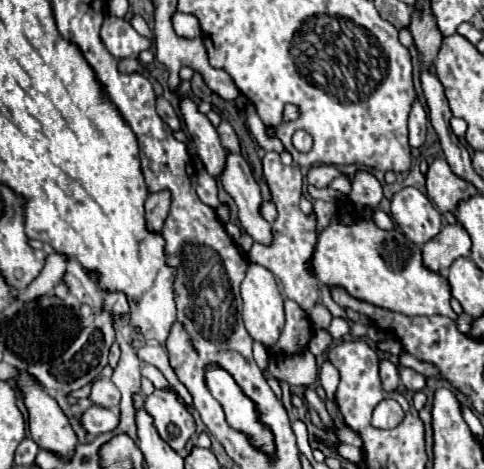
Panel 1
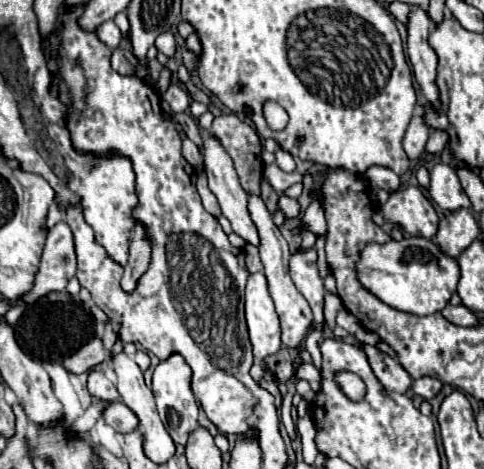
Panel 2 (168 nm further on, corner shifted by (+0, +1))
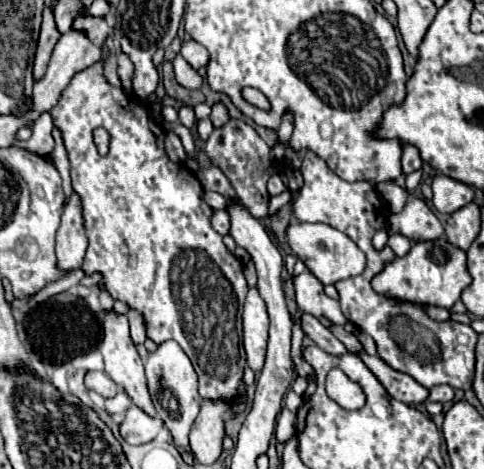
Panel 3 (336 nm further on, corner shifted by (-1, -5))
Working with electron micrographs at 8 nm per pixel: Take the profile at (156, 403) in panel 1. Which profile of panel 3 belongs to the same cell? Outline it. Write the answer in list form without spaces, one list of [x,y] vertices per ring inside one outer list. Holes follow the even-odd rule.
[[[165,341],[157,345],[157,351],[149,355],[145,363],[145,373],[147,373],[147,383],[149,383],[149,393],[153,397],[153,405],[157,409],[157,417],[165,423],[165,427],[173,435],[173,443],[177,447],[187,447],[189,441],[189,431],[191,425],[199,413],[201,397],[197,393],[197,375],[195,369],[189,361],[189,357],[183,353],[183,349],[175,341]]]

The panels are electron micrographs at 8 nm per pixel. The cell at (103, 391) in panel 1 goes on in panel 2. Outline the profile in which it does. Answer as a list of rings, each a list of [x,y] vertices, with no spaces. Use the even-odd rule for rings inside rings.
[[[96,369],[88,373],[88,391],[92,397],[102,401],[116,401],[120,397],[116,385],[102,371]]]

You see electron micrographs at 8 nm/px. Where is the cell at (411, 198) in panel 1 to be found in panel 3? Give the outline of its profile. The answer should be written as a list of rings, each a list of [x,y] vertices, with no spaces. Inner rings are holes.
[[[409,197],[403,211],[393,213],[387,221],[387,235],[395,233],[411,241],[433,241],[443,235],[443,225],[423,199]]]

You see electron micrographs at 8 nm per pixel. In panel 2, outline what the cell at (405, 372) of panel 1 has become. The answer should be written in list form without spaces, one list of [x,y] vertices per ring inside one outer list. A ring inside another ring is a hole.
[[[422,377],[422,379],[414,381],[414,385],[412,385],[412,391],[416,395],[424,397],[426,401],[430,401],[432,397],[436,397],[440,389],[442,389],[442,383],[438,379],[434,379],[434,377]]]

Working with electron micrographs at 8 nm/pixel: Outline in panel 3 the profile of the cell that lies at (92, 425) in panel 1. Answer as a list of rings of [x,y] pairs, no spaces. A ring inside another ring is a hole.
[[[129,407],[119,431],[121,437],[129,443],[129,445],[141,445],[141,443],[149,443],[155,439],[155,435],[163,429],[161,419],[153,419],[147,413],[143,413],[139,407]]]

